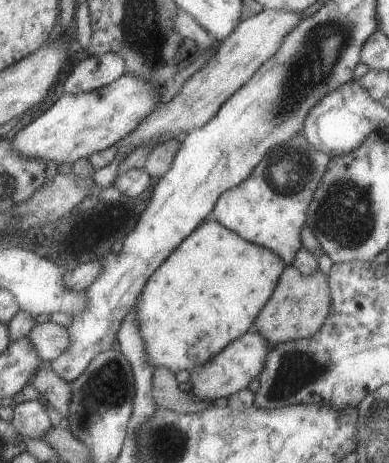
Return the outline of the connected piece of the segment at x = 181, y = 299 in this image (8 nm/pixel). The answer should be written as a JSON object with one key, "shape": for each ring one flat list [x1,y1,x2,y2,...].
{"shape":[[212,218,206,220,192,235,189,235,181,246,156,270,156,273,150,277,147,286,141,294,139,300,139,324,142,335,147,347,147,356,151,364,170,368,174,373,185,369,191,372,196,366,209,362,210,359,216,359,217,355,228,347,234,340,241,338,254,328,256,318,261,313,261,309,270,301,274,290,281,281,281,275,288,267,287,263,278,255,278,252,272,251,269,247,247,240,238,232,232,231,229,227,222,225,218,220]]}

